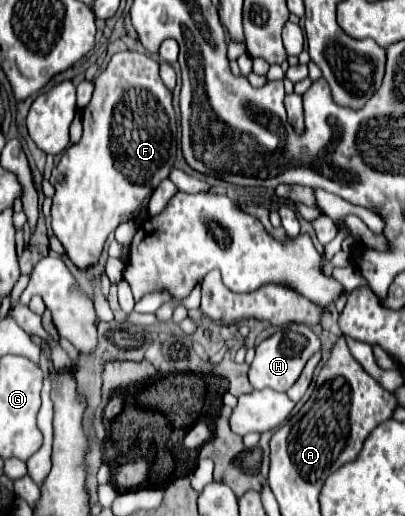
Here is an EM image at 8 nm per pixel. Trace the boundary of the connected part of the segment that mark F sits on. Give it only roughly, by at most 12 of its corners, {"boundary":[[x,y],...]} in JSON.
{"boundary":[[118,52],[50,182],[86,268],[176,160],[158,60]]}

